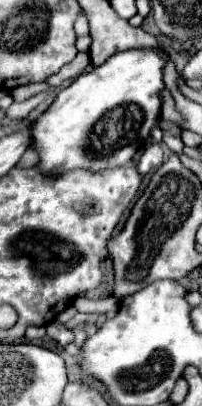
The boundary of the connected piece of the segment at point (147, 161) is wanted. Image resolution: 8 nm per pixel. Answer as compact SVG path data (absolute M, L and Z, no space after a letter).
M150 143L150 145L144 149L144 153L142 153L140 161L138 161L138 171L140 171L142 175L156 171L156 169L162 165L162 161L164 161L162 157L164 157L162 147L160 147L158 143Z

